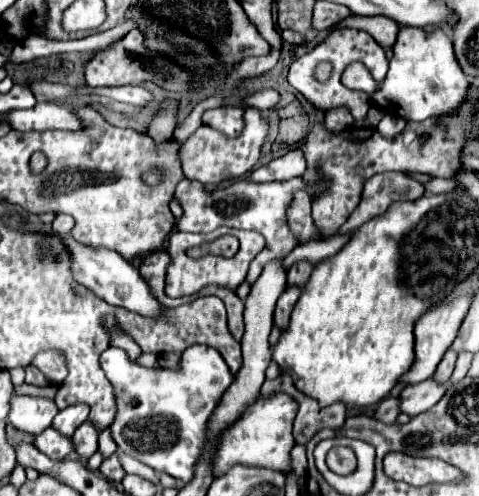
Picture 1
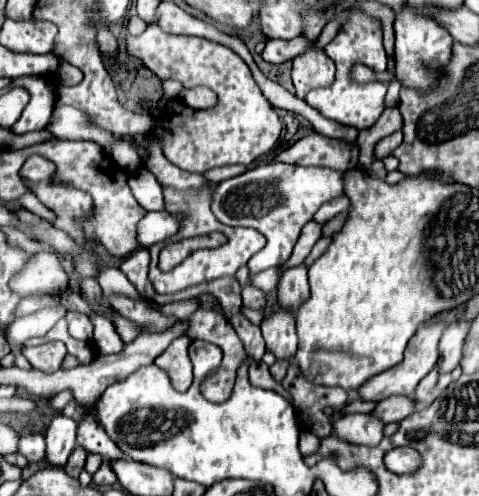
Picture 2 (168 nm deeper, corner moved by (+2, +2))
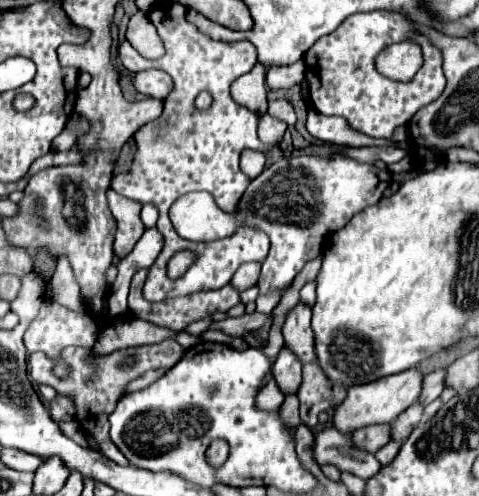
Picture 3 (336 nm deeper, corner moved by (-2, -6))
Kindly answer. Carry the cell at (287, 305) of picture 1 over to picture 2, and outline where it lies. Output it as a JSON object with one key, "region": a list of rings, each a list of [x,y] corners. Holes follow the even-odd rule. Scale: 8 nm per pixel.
{"region":[[[278,308],[272,316],[266,316],[260,324],[262,336],[266,340],[266,348],[276,354],[276,358],[290,360],[298,338],[296,338],[296,324],[294,314],[288,308]]]}

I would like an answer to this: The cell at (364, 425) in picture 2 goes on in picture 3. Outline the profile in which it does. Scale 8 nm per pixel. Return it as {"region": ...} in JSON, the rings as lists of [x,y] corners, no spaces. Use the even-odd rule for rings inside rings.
{"region":[[[326,428],[316,434],[314,440],[314,460],[318,466],[334,464],[342,472],[354,474],[362,480],[370,480],[382,468],[380,462],[350,444],[350,434],[340,434],[336,428]]]}

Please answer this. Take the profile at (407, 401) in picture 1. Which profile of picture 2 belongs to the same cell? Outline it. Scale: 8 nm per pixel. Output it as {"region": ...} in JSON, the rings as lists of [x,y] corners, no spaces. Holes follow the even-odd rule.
{"region":[[[390,396],[390,398],[382,400],[382,402],[378,402],[374,414],[388,424],[388,422],[404,420],[414,410],[416,410],[416,404],[414,404],[412,396]]]}

